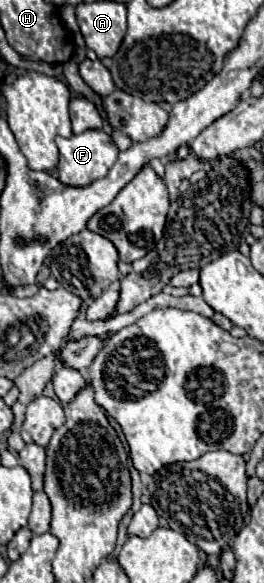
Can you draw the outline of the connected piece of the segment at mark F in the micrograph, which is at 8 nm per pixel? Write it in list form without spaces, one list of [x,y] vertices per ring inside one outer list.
[[[86,130],[82,134],[72,134],[70,138],[58,136],[56,146],[60,150],[60,164],[58,164],[60,176],[58,178],[70,186],[86,186],[106,176],[106,172],[112,168],[114,160],[118,158],[118,146],[104,130]]]

